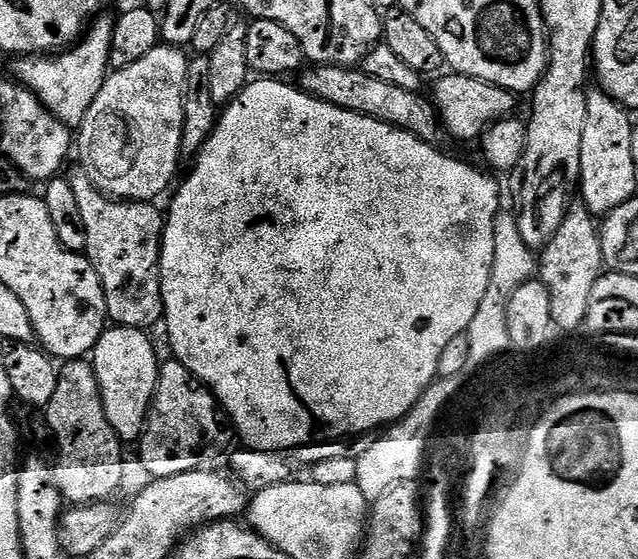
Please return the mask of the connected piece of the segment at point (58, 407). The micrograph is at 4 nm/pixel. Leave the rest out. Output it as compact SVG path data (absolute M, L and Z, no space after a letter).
M88 359L67 360L60 365L55 382L55 395L51 398L51 402L47 402L43 416L50 434L53 435L53 444L57 447L57 464L55 460L52 469L62 501L76 506L99 504L113 498L125 480L125 456L121 453L123 441L115 434L111 422L107 422L107 410L103 410L99 382Z

